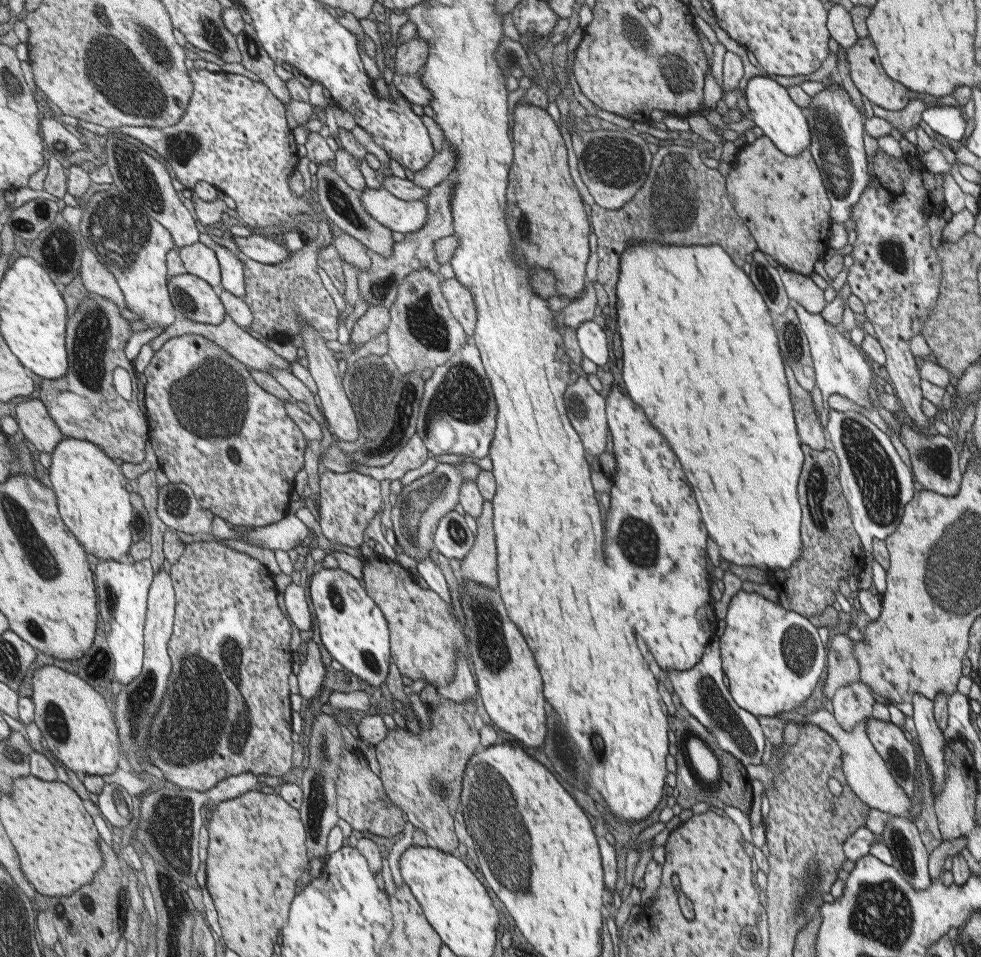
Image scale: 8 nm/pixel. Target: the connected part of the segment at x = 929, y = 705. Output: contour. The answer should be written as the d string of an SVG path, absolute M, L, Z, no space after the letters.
M913 694L911 704L918 745L928 766L928 772L930 772L930 790L932 794L938 794L944 785L943 751L946 740L933 718L933 701L922 694Z

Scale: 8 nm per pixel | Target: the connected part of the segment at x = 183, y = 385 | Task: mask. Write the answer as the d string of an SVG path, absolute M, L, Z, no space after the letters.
M184 334L165 342L144 371L151 445L159 467L169 482L188 485L204 509L236 529L264 527L289 516L297 472L306 465L308 450L308 438L289 416L286 402L255 382L247 367L208 337Z

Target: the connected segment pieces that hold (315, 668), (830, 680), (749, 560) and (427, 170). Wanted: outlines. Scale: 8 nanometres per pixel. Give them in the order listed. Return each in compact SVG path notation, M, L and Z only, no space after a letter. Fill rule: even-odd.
M311 639L307 643L305 663L300 665L298 672L298 681L300 682L300 694L303 700L312 701L319 697L325 680L325 664L323 663L323 654L321 646Z
M841 633L829 638L828 643L828 671L821 686L824 698L830 701L838 688L858 682L860 674L852 653L855 642L851 641L845 633Z
M645 241L632 244L620 256L619 279L616 283L614 302L615 330L621 336L621 380L626 394L653 420L653 426L673 444L673 452L677 452L677 458L681 460L681 466L685 468L687 484L693 490L693 496L699 504L701 522L707 528L709 538L715 540L719 546L719 556L737 564L737 566L752 566L759 568L786 568L789 570L791 562L799 558L801 542L799 542L799 522L801 522L801 510L795 494L799 470L803 464L804 456L799 448L799 438L793 424L793 410L789 402L789 390L787 380L783 374L784 362L779 356L780 348L778 338L772 324L771 312L767 312L767 305L762 296L755 290L751 280L741 267L737 268L730 257L719 245L709 246L695 245L663 245L655 241Z
M443 140L443 145L437 155L432 156L431 162L420 171L413 172L411 182L421 188L430 190L436 187L444 179L450 178L452 170L456 166L456 154L453 146L447 145Z

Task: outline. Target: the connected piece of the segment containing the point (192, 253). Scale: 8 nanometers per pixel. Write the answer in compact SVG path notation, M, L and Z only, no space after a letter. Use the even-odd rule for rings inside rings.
M197 241L182 247L180 255L189 274L200 276L213 287L223 283L220 260L213 246Z

